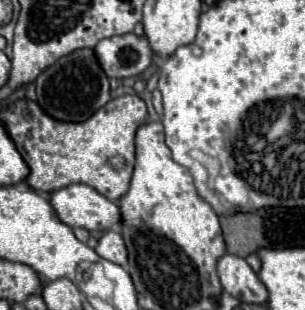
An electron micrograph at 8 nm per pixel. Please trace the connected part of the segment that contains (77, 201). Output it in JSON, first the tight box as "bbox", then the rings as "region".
{"bbox":[50,183,122,231],"region":[[[82,183],[54,191],[50,203],[58,217],[72,229],[84,227],[88,231],[106,231],[122,221],[120,207],[114,201],[100,195],[94,187]]]}

